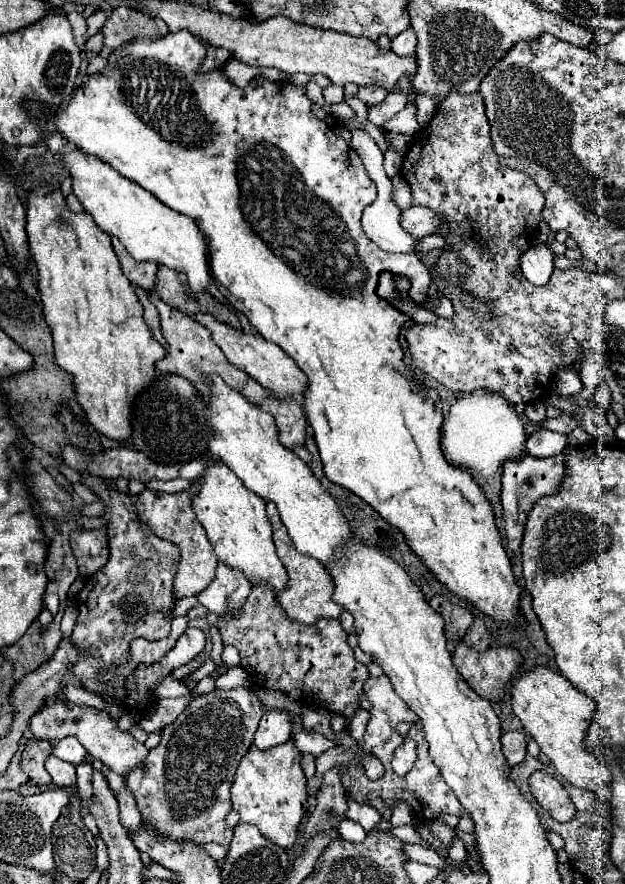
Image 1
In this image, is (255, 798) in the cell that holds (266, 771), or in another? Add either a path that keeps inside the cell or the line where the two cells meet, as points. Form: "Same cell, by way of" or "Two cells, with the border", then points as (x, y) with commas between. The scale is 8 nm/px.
Same cell, by way of (268, 783), (259, 793)

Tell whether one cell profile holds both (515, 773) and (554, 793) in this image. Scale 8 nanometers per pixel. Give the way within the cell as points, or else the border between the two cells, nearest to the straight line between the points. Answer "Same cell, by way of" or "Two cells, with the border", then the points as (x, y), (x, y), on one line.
Two cells, with the border (533, 798), (529, 789), (529, 777), (535, 771), (538, 770), (545, 770), (546, 772), (551, 773)

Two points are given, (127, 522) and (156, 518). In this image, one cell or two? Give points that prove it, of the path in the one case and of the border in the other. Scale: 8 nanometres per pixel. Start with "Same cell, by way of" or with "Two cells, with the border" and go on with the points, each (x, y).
Two cells, with the border (133, 498), (137, 517), (143, 522), (143, 525), (152, 529), (152, 532), (158, 538), (175, 544), (179, 551)

